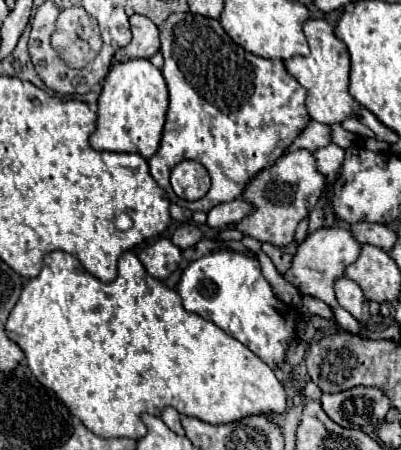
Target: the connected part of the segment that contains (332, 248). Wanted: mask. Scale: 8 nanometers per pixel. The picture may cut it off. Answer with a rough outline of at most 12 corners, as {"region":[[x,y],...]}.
{"region":[[346,228],[312,232],[284,278],[326,302],[350,332],[362,326],[334,296],[334,280],[360,254]]}

